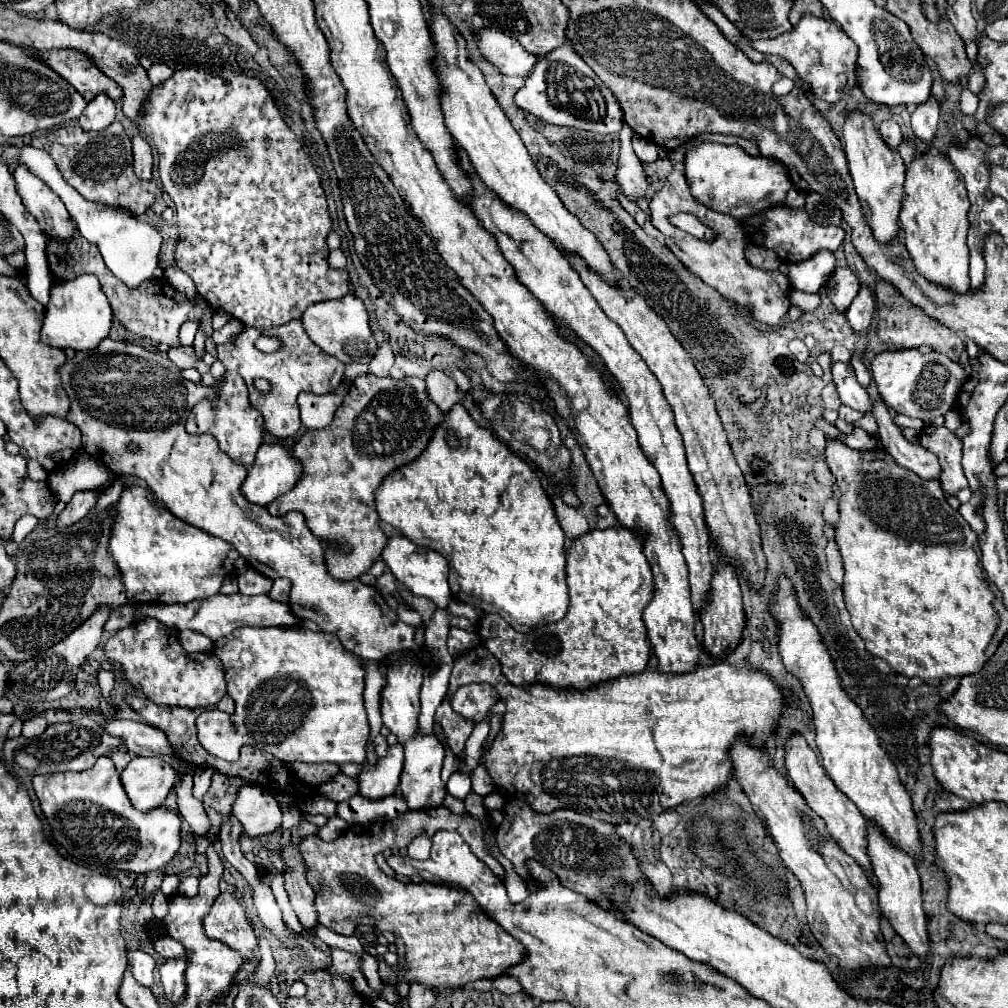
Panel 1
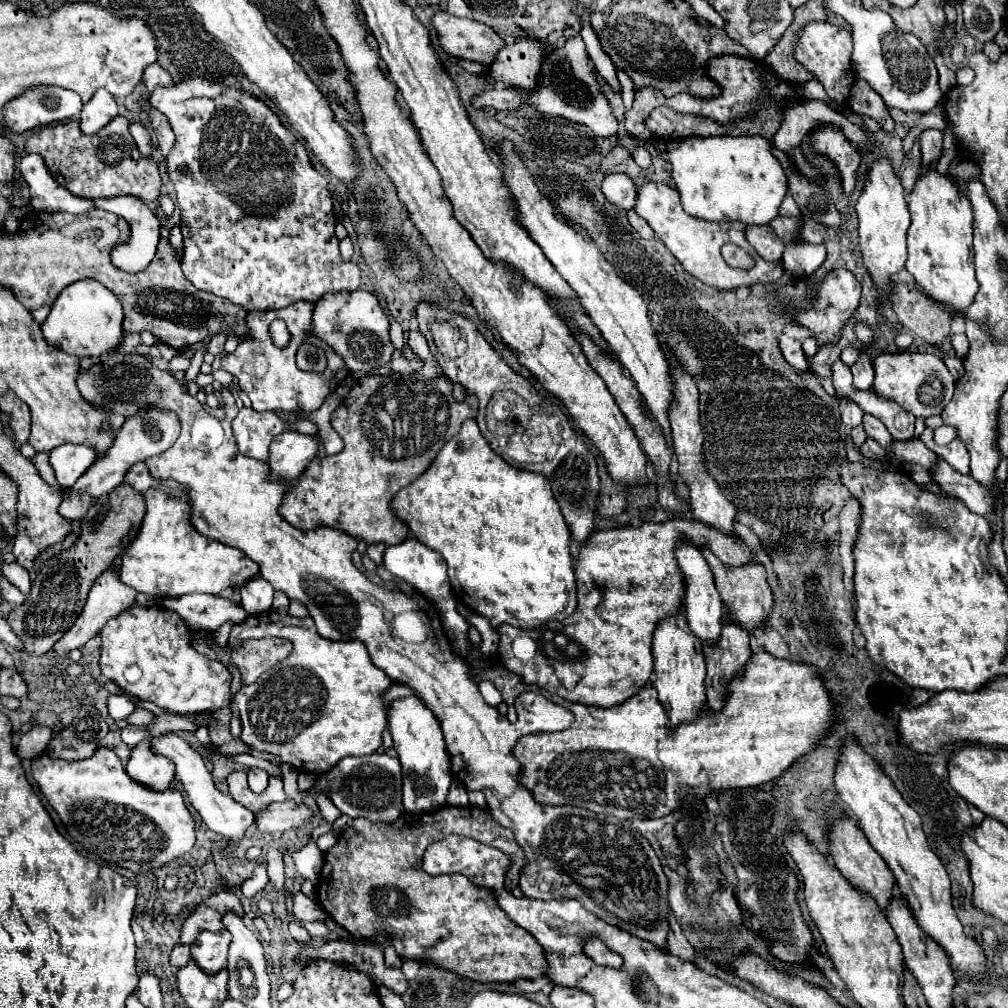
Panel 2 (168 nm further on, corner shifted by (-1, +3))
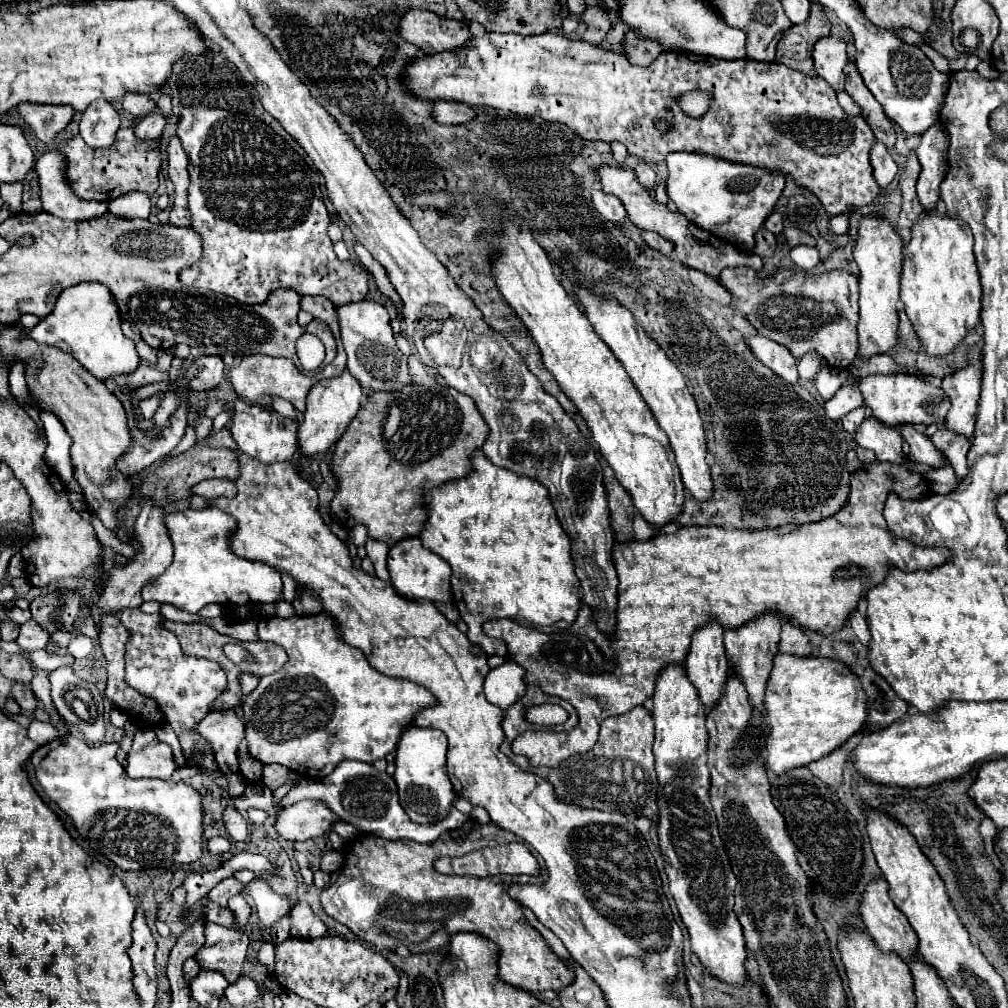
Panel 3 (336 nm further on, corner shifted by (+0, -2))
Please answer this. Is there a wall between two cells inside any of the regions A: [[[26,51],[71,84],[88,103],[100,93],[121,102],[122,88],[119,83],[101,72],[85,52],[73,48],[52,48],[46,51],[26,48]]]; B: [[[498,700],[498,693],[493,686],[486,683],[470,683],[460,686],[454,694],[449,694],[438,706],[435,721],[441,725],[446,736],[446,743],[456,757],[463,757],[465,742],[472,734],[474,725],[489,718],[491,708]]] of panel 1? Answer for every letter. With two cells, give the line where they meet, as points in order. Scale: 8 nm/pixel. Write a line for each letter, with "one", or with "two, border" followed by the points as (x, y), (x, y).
A: one
B: two, border (448, 698), (450, 707), (458, 715), (469, 719), (474, 724)

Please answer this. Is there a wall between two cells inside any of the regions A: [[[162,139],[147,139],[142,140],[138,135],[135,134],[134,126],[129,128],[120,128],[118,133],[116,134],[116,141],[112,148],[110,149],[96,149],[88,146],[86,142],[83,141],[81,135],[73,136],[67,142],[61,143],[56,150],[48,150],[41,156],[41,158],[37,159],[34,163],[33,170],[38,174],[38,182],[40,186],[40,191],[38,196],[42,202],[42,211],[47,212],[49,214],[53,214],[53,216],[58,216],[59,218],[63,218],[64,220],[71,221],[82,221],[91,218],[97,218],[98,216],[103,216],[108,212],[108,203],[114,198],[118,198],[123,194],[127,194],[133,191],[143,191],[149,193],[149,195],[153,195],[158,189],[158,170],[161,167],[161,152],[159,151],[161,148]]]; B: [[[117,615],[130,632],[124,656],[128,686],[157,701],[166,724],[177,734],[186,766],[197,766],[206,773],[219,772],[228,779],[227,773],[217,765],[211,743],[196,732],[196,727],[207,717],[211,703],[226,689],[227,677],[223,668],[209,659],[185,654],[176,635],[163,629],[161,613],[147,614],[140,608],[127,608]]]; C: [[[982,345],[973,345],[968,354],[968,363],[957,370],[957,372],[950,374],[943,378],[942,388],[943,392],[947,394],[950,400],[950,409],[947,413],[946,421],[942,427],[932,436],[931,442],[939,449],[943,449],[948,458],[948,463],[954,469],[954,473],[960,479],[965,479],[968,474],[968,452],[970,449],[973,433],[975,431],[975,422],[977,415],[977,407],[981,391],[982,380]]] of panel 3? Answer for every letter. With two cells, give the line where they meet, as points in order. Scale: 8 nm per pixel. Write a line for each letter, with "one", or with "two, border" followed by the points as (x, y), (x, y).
A: two, border (59, 149), (66, 161), (65, 174), (73, 192), (83, 199), (108, 202)
B: one
C: two, border (943, 426), (962, 433), (969, 439)

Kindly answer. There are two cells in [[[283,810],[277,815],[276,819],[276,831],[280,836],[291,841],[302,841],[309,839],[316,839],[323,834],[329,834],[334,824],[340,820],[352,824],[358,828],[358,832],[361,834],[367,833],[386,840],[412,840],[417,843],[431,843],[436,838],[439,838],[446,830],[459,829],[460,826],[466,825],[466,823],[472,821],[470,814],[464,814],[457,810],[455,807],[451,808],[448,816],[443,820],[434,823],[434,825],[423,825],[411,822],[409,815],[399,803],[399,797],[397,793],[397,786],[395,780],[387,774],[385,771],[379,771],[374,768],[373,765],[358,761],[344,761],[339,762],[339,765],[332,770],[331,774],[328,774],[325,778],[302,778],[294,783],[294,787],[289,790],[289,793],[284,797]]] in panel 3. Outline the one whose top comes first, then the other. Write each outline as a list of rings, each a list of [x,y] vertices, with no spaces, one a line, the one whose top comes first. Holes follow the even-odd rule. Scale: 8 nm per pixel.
[[[358,761],[339,762],[325,778],[302,778],[294,783],[294,787],[282,801],[283,807],[303,800],[320,800],[326,802],[340,820],[358,828],[361,834],[367,833],[386,840],[412,840],[417,843],[431,843],[446,830],[459,829],[472,821],[470,814],[464,814],[455,807],[448,816],[434,825],[423,825],[411,822],[409,815],[399,803],[395,780],[385,771],[379,771],[373,765]]]
[[[303,800],[284,806],[277,815],[276,831],[291,841],[316,839],[329,834],[340,818],[320,800]]]

